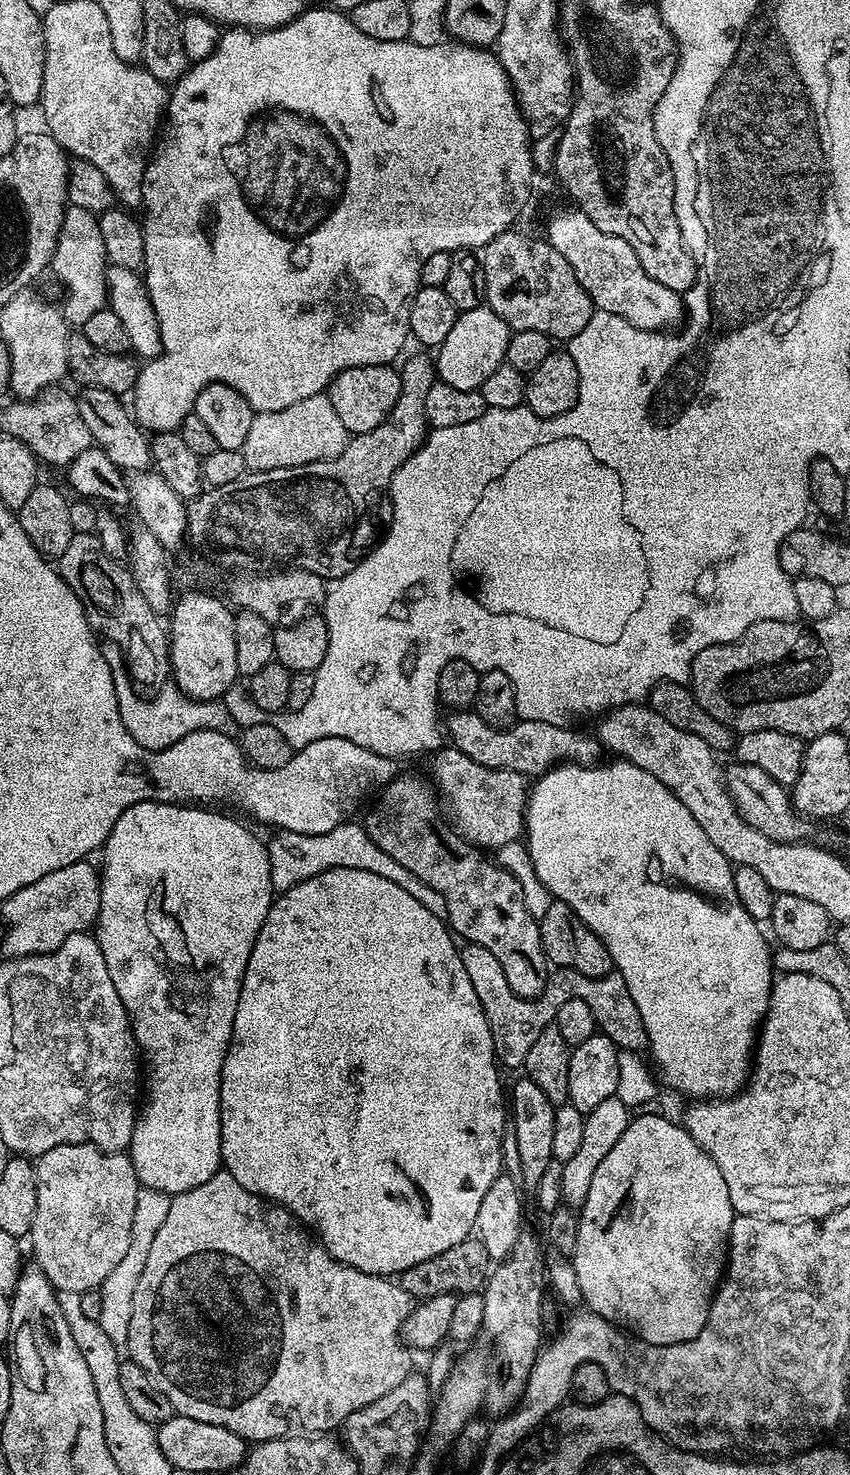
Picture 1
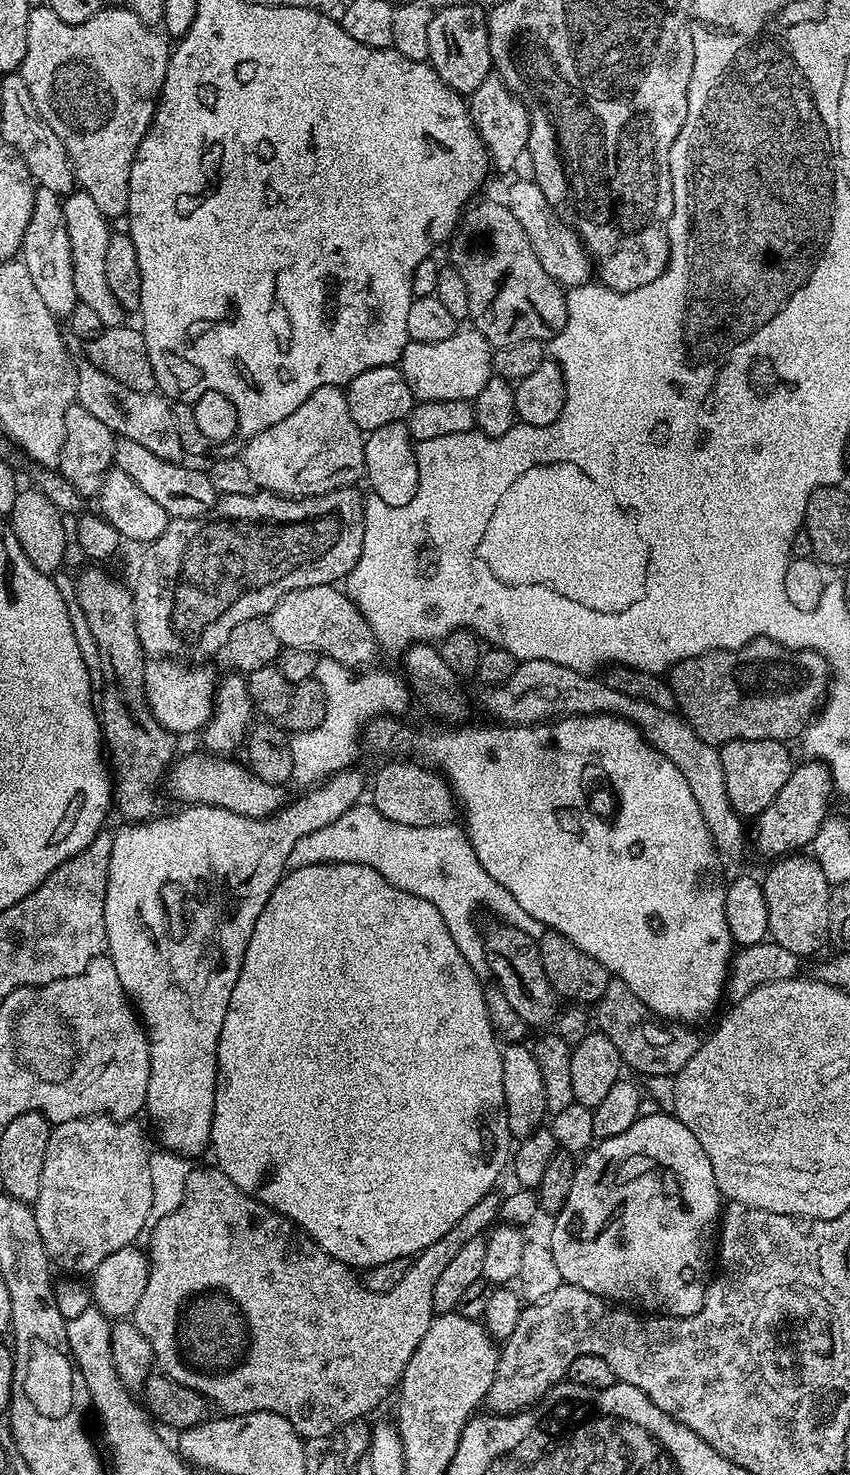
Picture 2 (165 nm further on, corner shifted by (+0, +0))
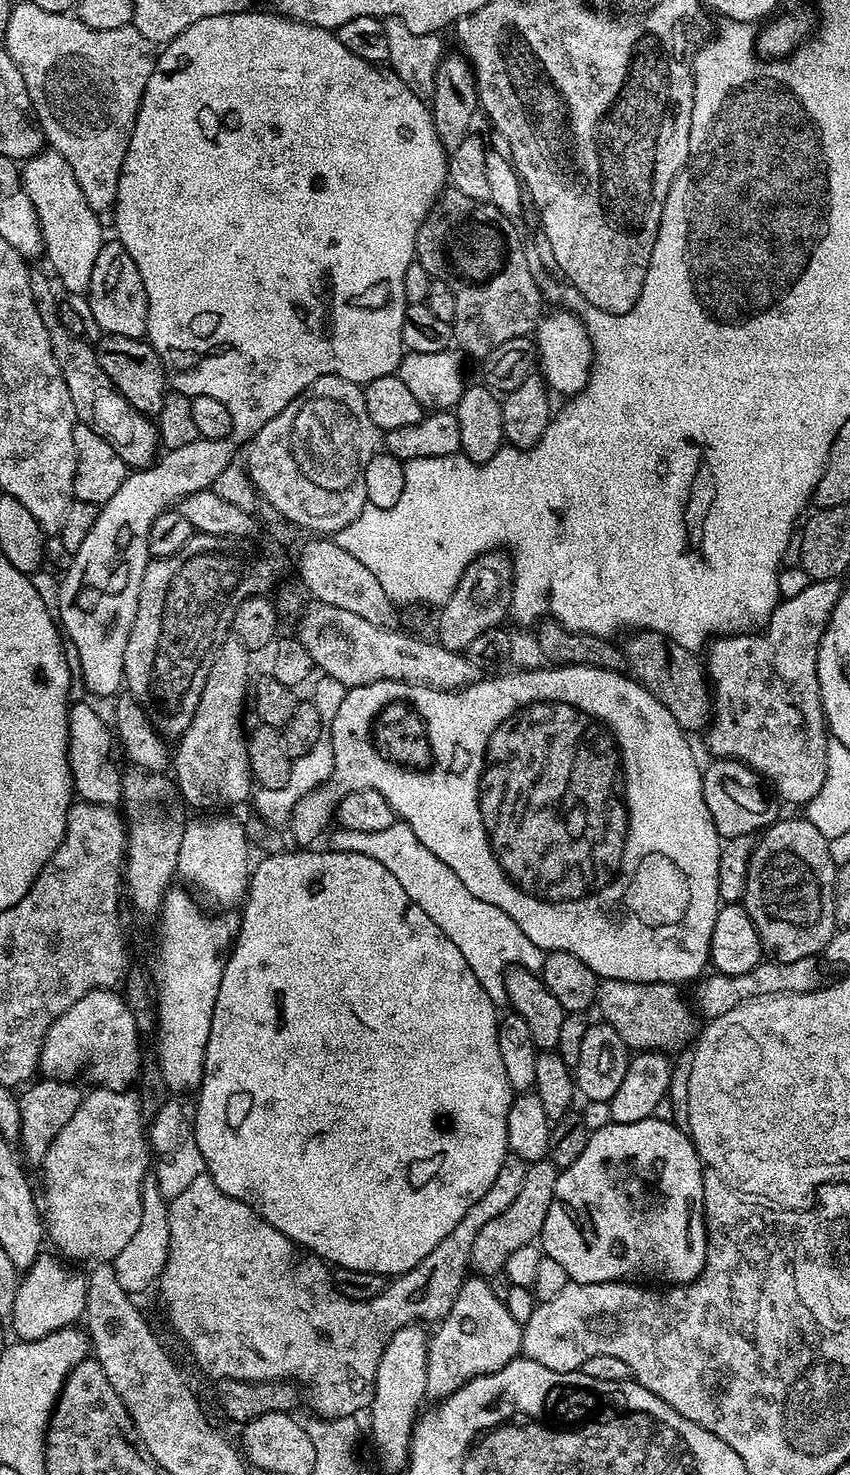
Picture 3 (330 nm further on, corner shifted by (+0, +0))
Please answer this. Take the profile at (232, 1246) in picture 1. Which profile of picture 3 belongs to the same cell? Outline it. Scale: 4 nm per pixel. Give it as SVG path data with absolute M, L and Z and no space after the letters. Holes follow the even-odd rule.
M505 1155L498 1178L494 1178L486 1194L462 1214L462 1222L458 1222L458 1226L454 1226L418 1266L395 1277L382 1294L369 1300L351 1300L343 1296L336 1288L329 1265L316 1253L301 1248L286 1234L270 1226L270 1222L263 1220L246 1202L218 1190L211 1176L205 1174L194 1178L194 1182L190 1182L190 1186L186 1186L168 1206L169 1258L158 1281L168 1320L177 1338L188 1347L193 1362L206 1375L220 1380L287 1380L300 1386L308 1384L306 1400L312 1403L312 1412L317 1417L356 1416L371 1405L378 1362L382 1350L386 1350L386 1342L390 1342L395 1332L407 1324L423 1322L432 1326L450 1314L458 1290L462 1290L470 1275L468 1262L474 1241L486 1222L498 1218L498 1214L514 1202L526 1179L528 1166L527 1160Z

